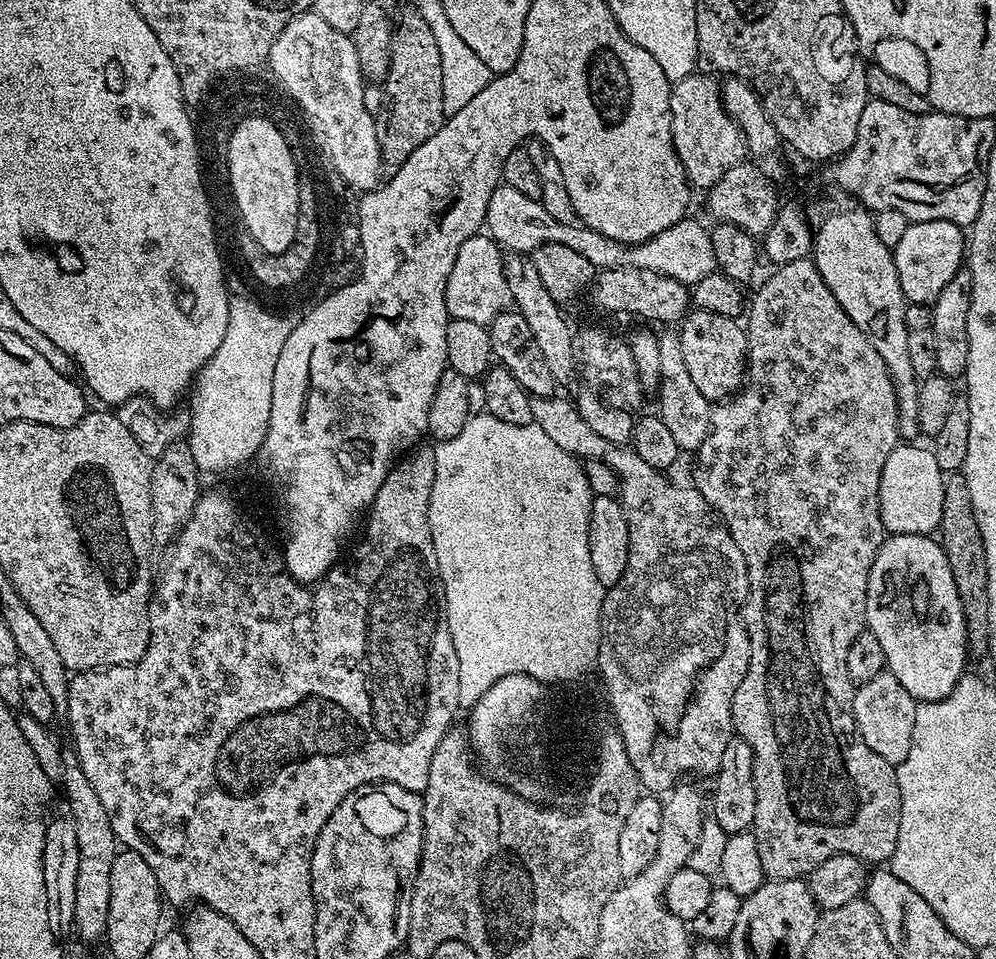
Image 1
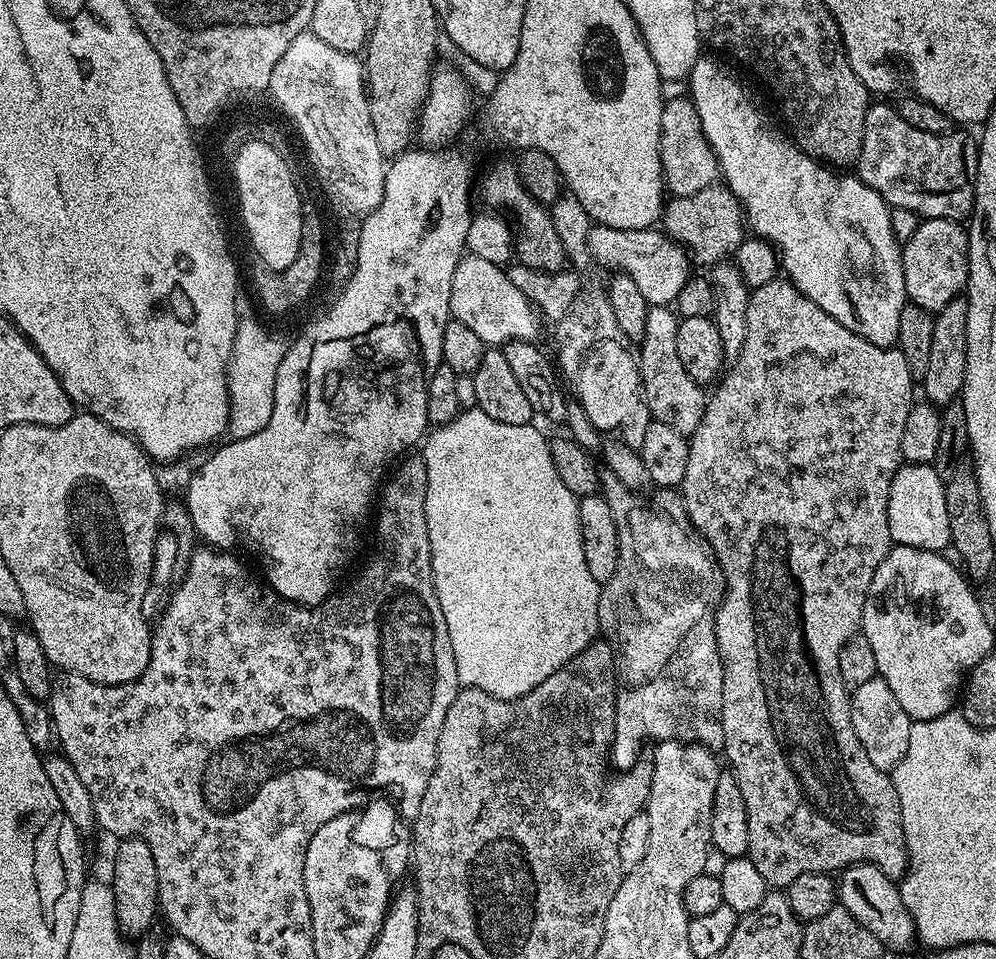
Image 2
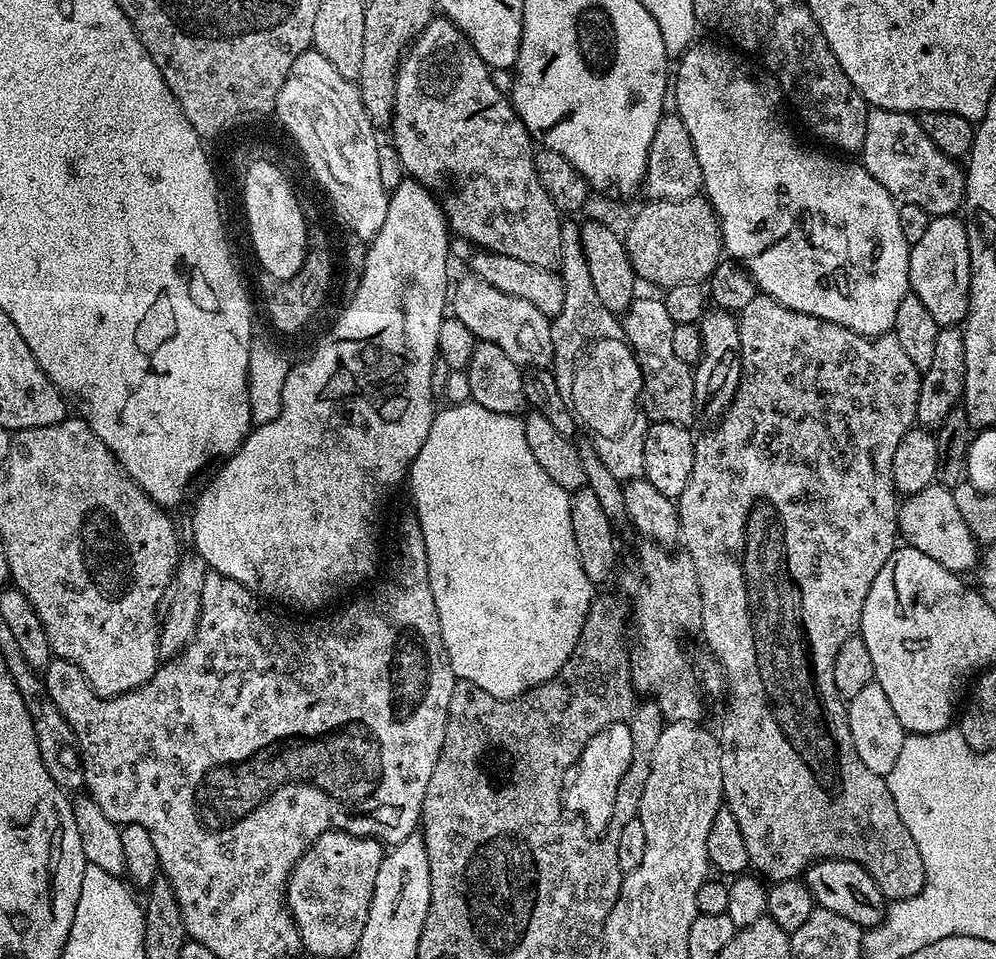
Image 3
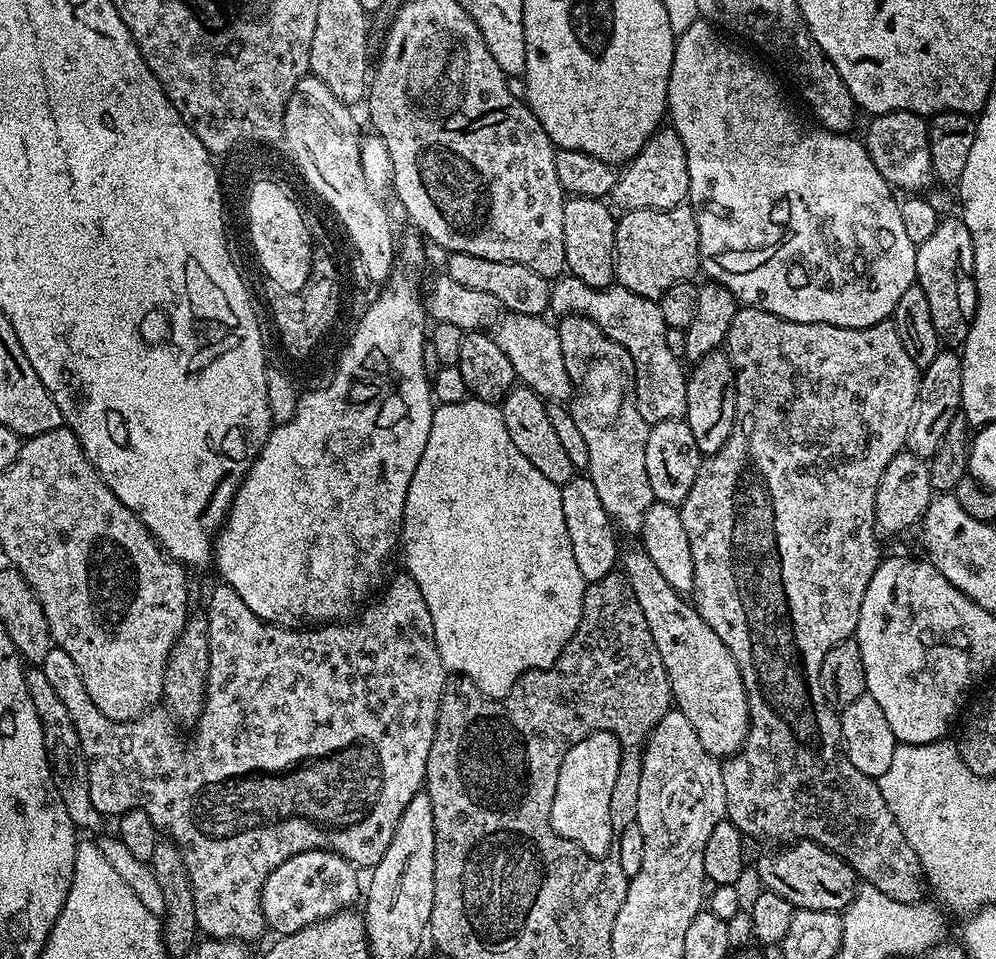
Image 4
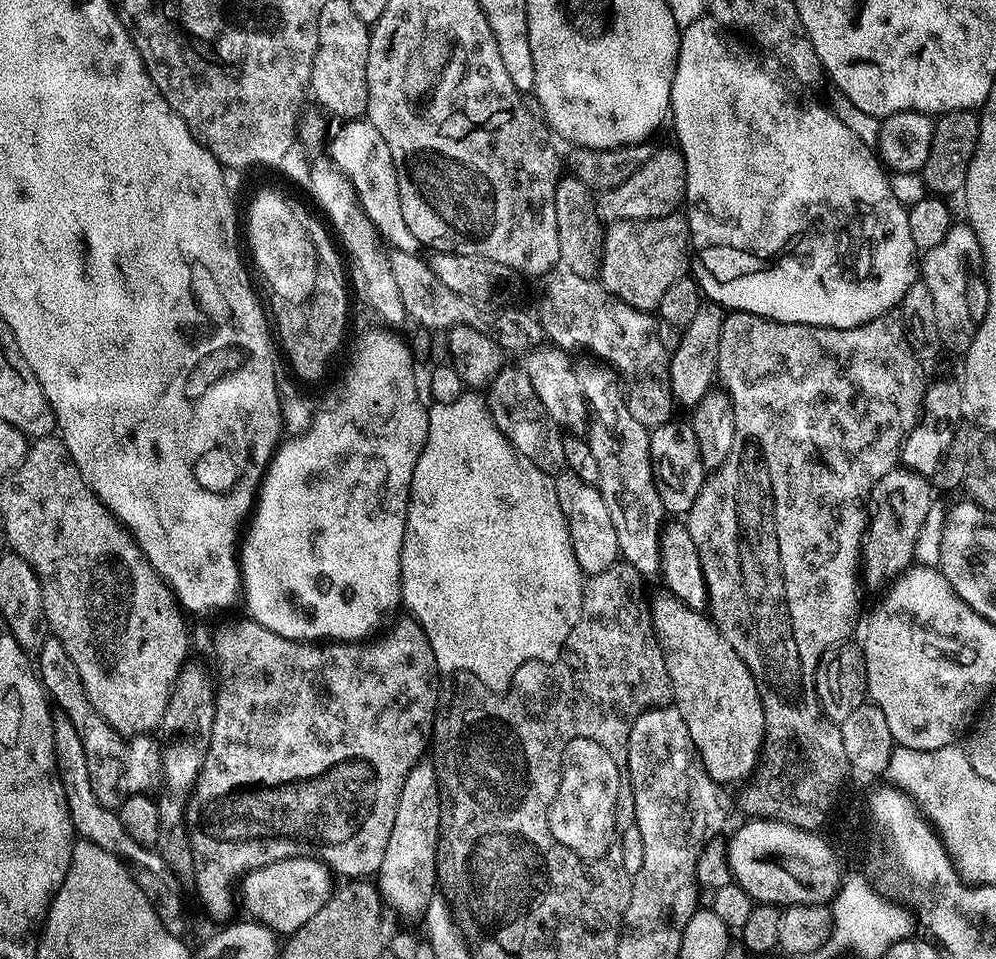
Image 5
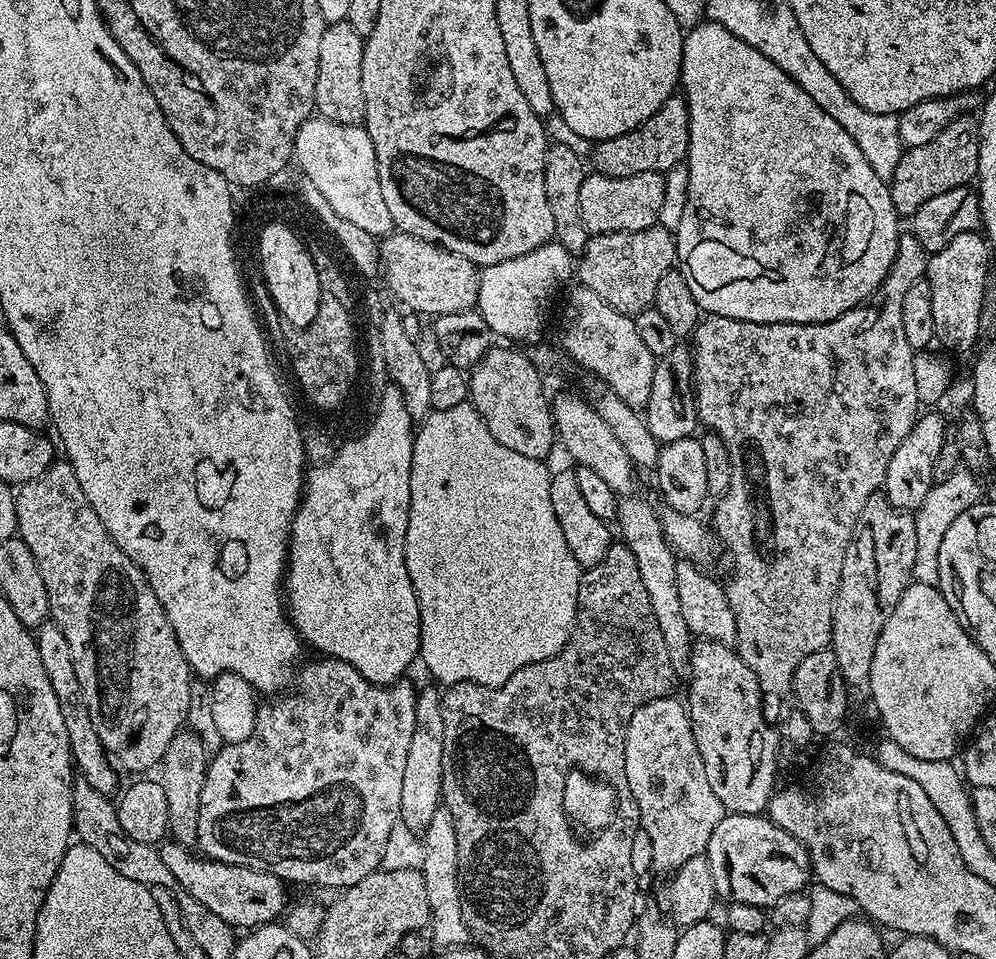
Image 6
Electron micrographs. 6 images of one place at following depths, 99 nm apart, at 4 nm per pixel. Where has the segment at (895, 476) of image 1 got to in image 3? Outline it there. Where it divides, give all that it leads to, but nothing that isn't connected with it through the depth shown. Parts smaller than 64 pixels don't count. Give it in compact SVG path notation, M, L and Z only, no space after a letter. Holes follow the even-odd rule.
M933 482L912 496L904 496L896 513L896 526L907 547L922 550L922 554L930 554L930 558L934 558L934 562L942 562L946 570L965 574L964 572L971 573L977 567L977 542L954 503L952 489L943 484Z

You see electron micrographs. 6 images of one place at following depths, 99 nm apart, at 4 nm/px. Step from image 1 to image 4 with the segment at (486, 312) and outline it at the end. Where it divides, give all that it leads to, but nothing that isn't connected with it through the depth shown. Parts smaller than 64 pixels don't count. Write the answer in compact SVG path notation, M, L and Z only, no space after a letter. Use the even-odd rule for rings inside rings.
M508 312L495 325L494 339L502 346L502 354L510 358L519 383L525 388L533 388L539 396L552 402L564 402L572 395L570 374L566 374L566 362L562 362L562 342L555 327L547 324L547 319Z

